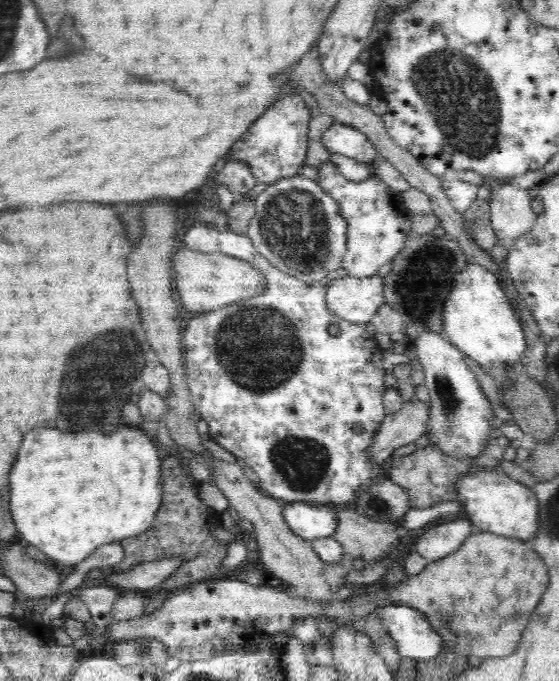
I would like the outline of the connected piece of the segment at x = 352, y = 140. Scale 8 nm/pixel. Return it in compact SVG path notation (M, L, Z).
M342 123L330 125L322 134L322 144L331 152L337 152L357 161L367 163L374 176L372 163L377 155L377 148L368 137L352 126Z

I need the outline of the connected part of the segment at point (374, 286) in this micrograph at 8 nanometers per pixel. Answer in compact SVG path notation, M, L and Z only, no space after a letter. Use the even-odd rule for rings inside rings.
M346 275L328 280L326 303L340 319L366 325L373 320L378 308L386 303L384 281L378 275L368 278Z

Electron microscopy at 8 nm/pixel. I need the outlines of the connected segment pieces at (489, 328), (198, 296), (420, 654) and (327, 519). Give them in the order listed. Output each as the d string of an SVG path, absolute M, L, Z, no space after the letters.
M468 262L466 268L454 276L452 292L444 300L444 335L487 373L503 378L505 366L520 365L527 348L521 322L513 310L497 276L479 264Z
M183 247L175 254L173 265L176 271L173 278L176 300L184 310L192 314L201 315L227 304L261 295L266 286L261 270L245 260L226 256L221 252L206 254Z
M391 603L380 607L378 614L401 657L428 660L442 652L443 640L419 610Z
M295 501L283 508L288 528L303 539L314 541L329 537L337 528L334 506Z

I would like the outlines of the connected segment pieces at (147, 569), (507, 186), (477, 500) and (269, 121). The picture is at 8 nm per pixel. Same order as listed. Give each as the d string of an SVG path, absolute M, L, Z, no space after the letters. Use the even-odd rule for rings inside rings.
M170 558L160 559L156 561L149 561L141 563L130 570L123 573L113 573L106 578L111 586L120 588L122 590L132 590L138 588L140 590L154 593L154 590L168 580L168 576L172 576L180 566L182 566L183 559Z
M486 179L480 181L490 185L490 220L492 230L496 233L497 244L512 245L520 236L530 232L537 216L532 211L532 197L527 190L518 189L507 180Z
M502 470L466 472L456 480L456 495L476 530L529 542L538 534L540 505L534 490L510 479Z
M298 93L282 96L232 146L229 160L242 161L250 166L258 184L263 182L272 185L277 180L296 175L302 166L306 166L304 159L308 148L308 123L312 117L312 112Z

